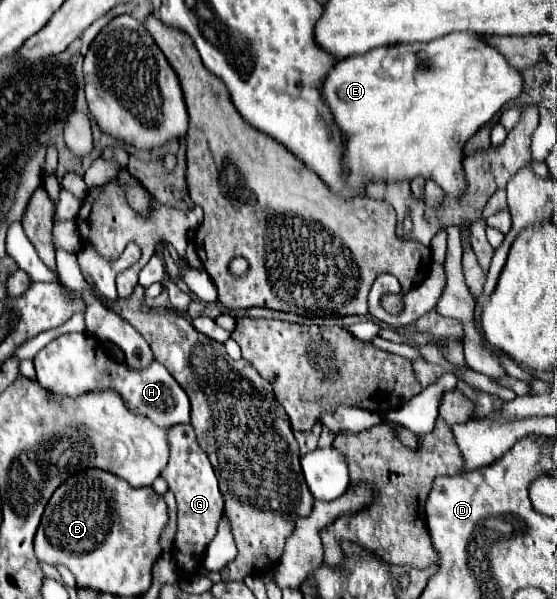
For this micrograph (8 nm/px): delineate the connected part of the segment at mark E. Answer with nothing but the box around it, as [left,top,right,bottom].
[323,32,525,198]

